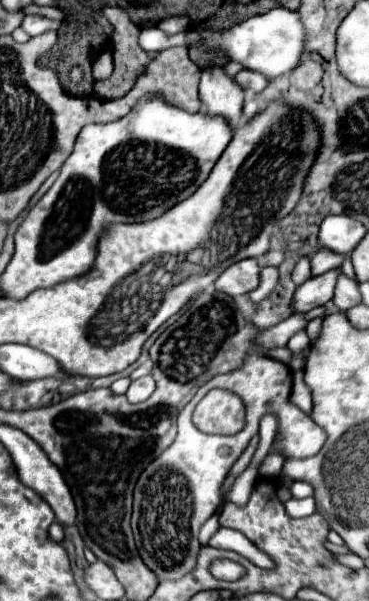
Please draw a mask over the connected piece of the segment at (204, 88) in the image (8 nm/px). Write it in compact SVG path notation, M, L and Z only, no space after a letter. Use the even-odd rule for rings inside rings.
M224 67L202 69L200 99L204 113L222 115L232 127L238 127L244 105L244 91L236 85L234 77L226 75Z

